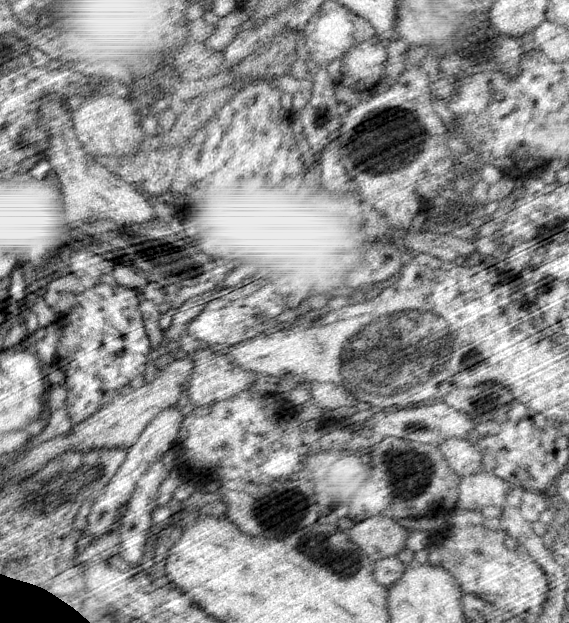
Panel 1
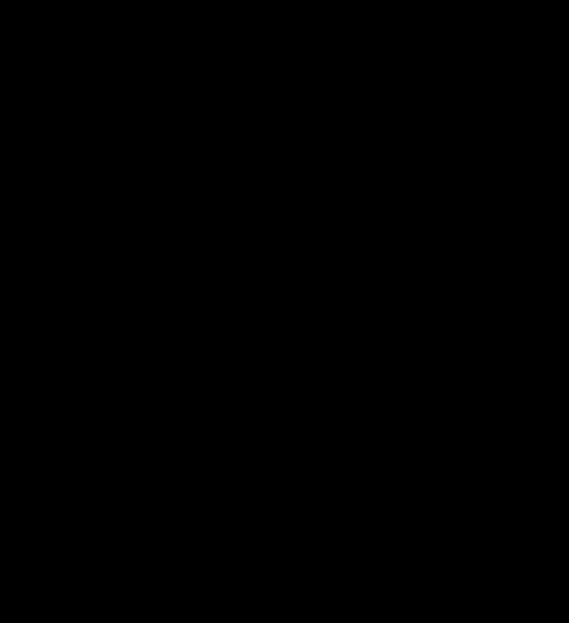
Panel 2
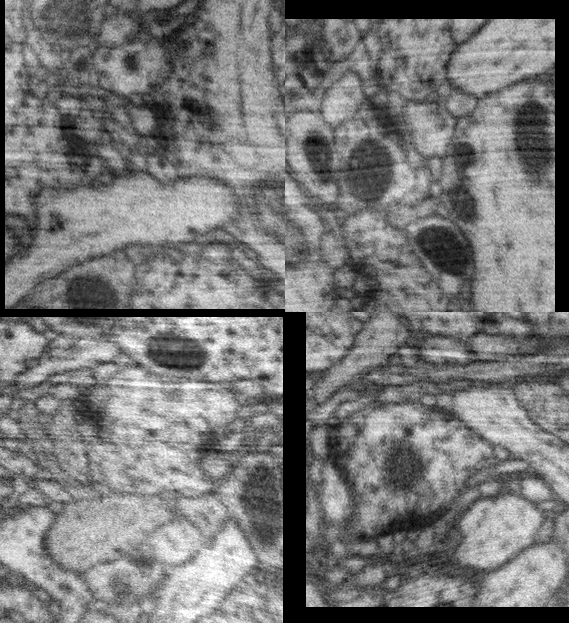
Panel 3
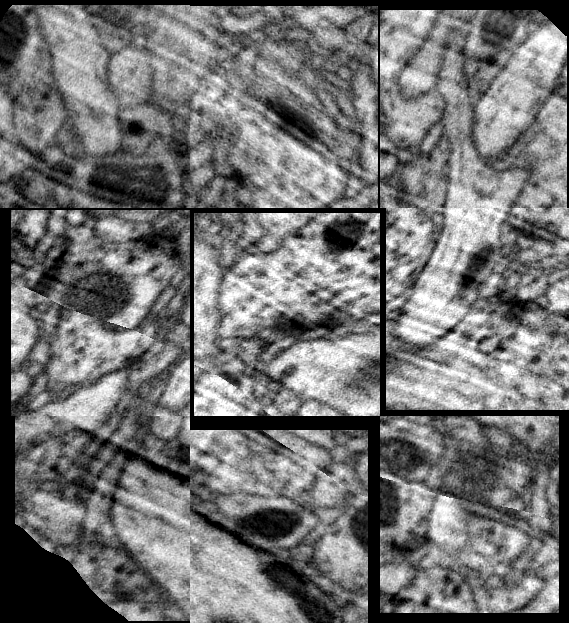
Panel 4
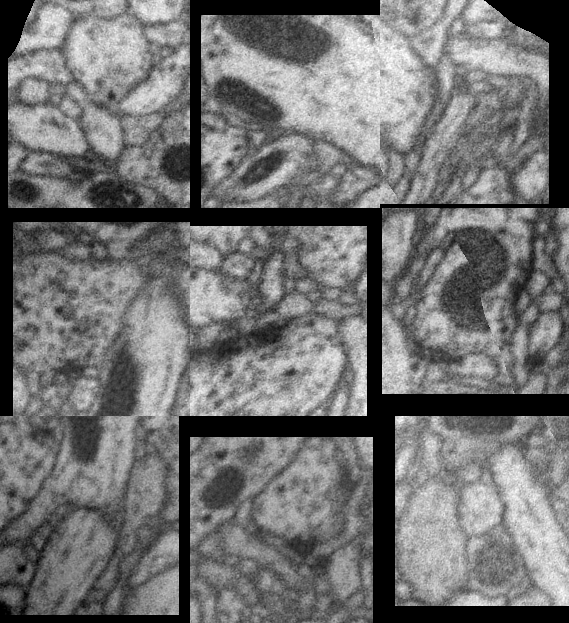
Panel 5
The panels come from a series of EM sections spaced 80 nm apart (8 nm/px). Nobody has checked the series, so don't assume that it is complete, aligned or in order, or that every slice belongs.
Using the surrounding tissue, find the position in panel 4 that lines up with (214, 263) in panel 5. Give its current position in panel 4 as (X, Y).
(310, 403)

